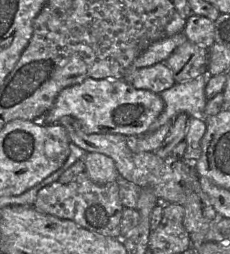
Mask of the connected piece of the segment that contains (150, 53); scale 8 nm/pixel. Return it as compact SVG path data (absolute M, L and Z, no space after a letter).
M182 31L171 37L152 43L132 62L122 77L122 80L131 84L139 68L151 66L158 62L165 62L170 54L187 40L185 33Z

